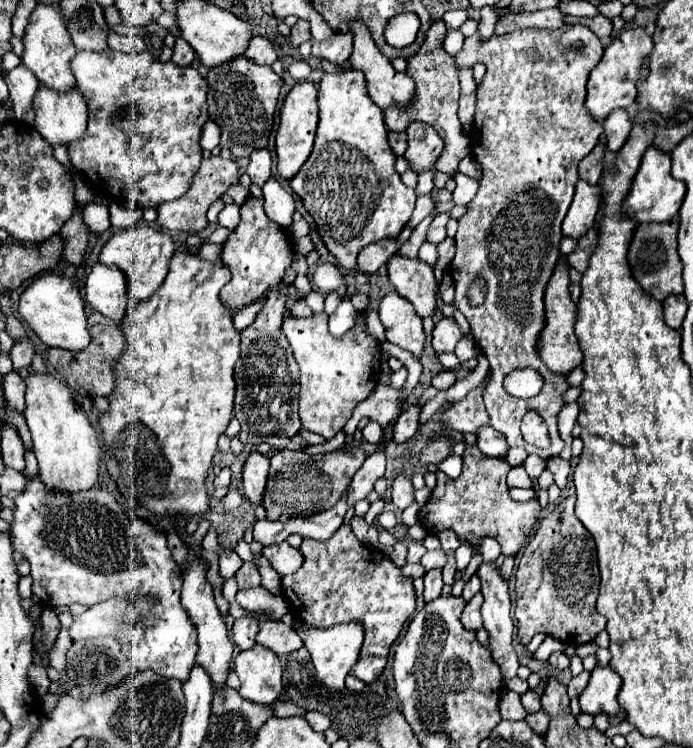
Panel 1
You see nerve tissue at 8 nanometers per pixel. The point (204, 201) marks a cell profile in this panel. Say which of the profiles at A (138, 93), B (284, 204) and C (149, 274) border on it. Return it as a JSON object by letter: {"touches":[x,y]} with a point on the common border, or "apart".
{"A":{"touches":[186,189]},"B":"apart","C":{"touches":[163,228]}}

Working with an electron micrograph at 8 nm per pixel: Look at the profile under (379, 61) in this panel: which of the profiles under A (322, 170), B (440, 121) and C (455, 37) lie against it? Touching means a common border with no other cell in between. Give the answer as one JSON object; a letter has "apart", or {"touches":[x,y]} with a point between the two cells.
{"A":{"touches":[366,87]},"B":{"touches":[415,95]},"C":"apart"}

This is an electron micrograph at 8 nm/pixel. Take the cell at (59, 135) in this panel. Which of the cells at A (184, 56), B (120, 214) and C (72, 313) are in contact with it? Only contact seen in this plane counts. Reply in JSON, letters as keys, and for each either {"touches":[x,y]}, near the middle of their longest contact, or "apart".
{"A":"apart","B":"apart","C":"apart"}

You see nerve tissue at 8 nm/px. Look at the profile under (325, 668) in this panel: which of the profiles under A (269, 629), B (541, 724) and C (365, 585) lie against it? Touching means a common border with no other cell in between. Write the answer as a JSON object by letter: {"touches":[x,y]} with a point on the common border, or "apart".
{"A":{"touches":[299,635]},"B":"apart","C":{"touches":[337,624]}}

